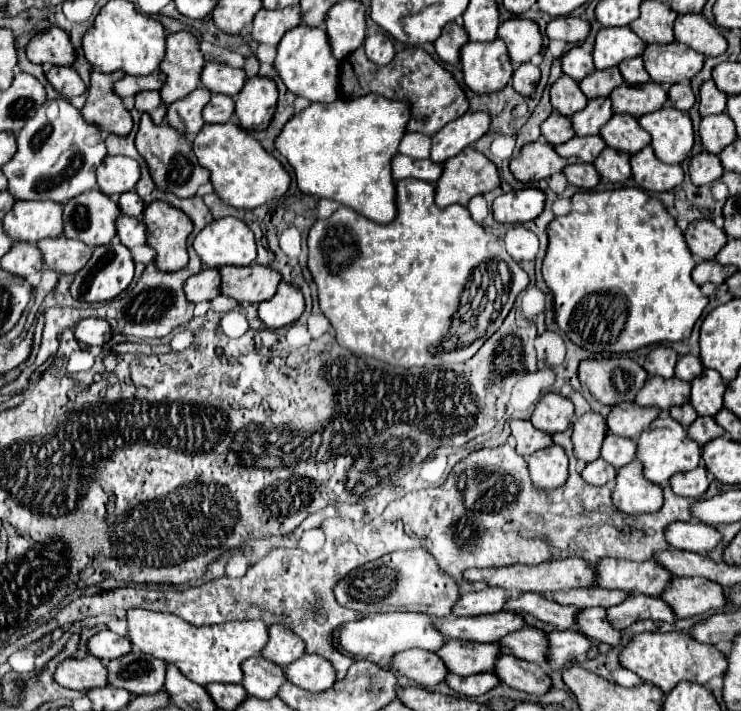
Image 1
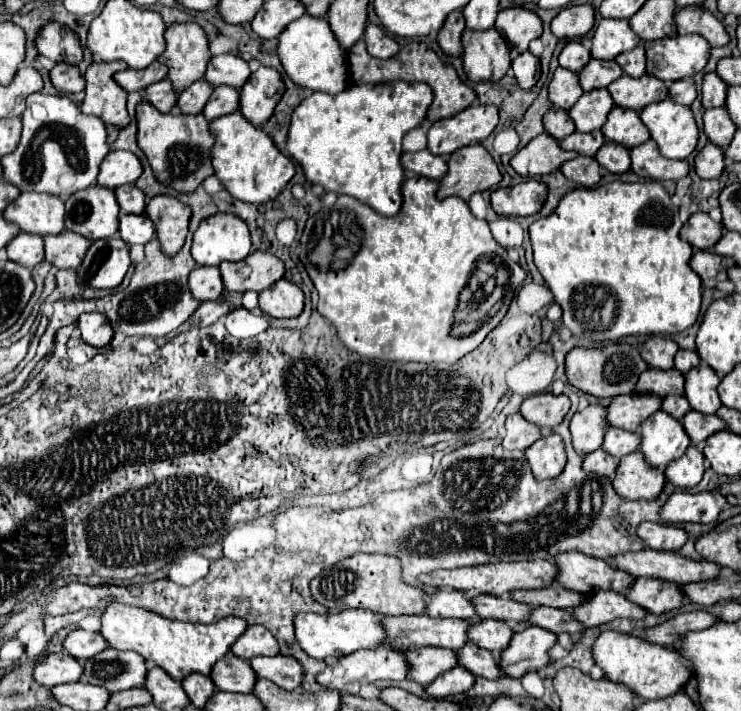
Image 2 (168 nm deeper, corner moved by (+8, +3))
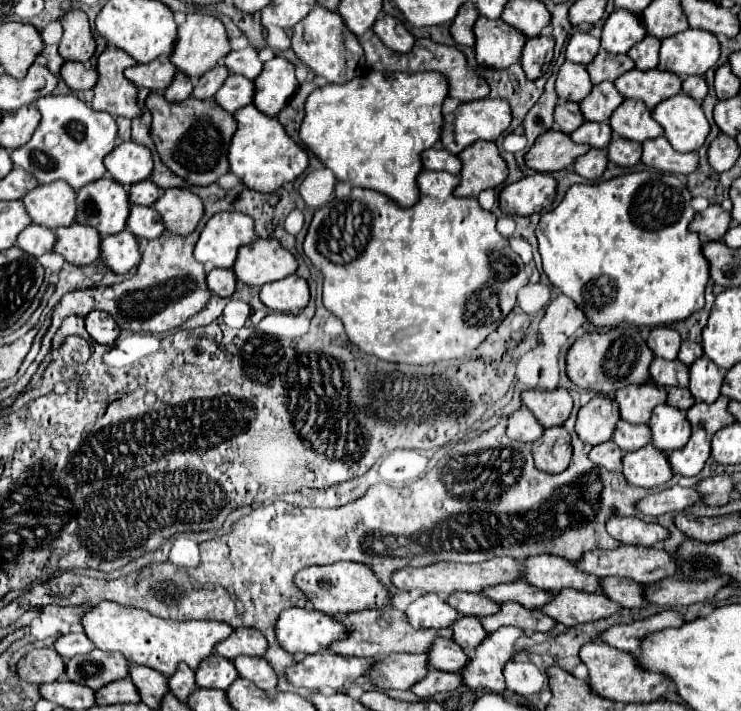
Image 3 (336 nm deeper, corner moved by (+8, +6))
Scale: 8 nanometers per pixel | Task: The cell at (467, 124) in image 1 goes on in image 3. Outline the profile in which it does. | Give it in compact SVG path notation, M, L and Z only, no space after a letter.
M476 99L470 103L462 103L458 105L456 111L444 115L444 131L442 131L442 147L448 149L450 153L458 155L462 149L466 149L468 145L484 139L484 141L496 141L512 123L512 113L510 113L510 105L508 101L502 99Z

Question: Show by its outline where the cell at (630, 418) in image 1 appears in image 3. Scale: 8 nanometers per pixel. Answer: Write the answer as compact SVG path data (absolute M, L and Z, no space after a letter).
M656 383L628 385L616 391L616 401L620 405L620 417L628 423L648 423L652 409L666 403L666 387Z

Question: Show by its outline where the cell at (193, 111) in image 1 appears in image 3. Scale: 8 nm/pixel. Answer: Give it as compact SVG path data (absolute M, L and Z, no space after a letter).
M218 61L216 67L212 67L208 73L204 73L196 81L192 97L196 97L196 99L210 99L210 97L214 97L216 91L224 85L224 81L226 81L228 75L230 75L230 71L226 69L226 65L222 61Z

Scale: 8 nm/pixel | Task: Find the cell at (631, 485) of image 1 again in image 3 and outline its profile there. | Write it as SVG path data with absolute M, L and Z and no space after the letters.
M646 445L638 451L624 455L624 477L632 485L640 487L658 487L672 479L672 467L668 463L668 455L654 445Z

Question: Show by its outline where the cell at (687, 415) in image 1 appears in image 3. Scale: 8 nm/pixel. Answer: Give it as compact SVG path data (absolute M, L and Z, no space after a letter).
M670 387L668 389L668 405L676 407L680 411L686 411L694 403L696 403L696 399L692 397L692 393L688 389L682 389L682 387Z

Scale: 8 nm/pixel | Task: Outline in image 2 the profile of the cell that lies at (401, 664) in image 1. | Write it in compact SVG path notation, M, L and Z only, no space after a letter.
M374 648L374 650L358 650L350 656L342 656L336 664L328 666L324 672L316 676L316 680L326 688L338 688L340 692L356 694L362 684L370 684L376 680L406 680L406 658L404 652L398 652L396 648Z

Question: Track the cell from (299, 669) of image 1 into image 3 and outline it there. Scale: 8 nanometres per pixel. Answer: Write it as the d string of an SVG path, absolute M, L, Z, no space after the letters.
M236 657L234 667L242 679L252 681L262 691L274 691L276 689L276 673L262 657Z

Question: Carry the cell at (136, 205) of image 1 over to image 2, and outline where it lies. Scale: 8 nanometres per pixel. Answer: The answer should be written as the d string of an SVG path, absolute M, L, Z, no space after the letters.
M134 184L120 186L114 192L116 192L116 200L120 204L120 210L132 212L132 214L142 214L144 212L144 208L146 208L146 196Z

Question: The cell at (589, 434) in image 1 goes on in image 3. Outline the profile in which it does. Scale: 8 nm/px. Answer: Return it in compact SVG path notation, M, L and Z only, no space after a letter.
M598 395L578 411L576 433L584 443L598 445L612 439L612 431L618 421L618 403L612 397Z

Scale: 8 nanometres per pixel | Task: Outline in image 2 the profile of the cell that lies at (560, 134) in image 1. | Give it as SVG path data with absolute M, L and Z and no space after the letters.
M552 106L546 114L544 114L544 130L556 138L556 140L562 140L566 136L570 136L576 128L574 128L574 122L572 118L568 116L566 110L560 110L556 106Z

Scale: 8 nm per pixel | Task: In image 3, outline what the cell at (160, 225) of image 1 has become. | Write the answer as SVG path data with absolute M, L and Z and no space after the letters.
M166 189L164 195L154 203L168 231L178 235L190 235L204 215L204 205L198 195L188 189Z

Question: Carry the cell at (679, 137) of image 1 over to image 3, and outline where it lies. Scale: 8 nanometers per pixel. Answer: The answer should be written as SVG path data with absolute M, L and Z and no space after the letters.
M684 93L656 105L652 117L664 127L664 137L672 147L682 153L698 151L710 133L710 123L700 103Z

